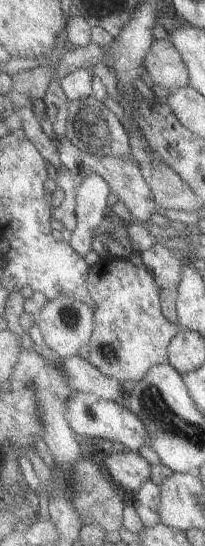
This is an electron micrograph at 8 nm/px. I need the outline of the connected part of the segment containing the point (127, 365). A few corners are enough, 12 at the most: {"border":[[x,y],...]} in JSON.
{"border":[[101,257],[88,359],[138,382],[167,364],[182,330],[165,317],[153,272]]}

